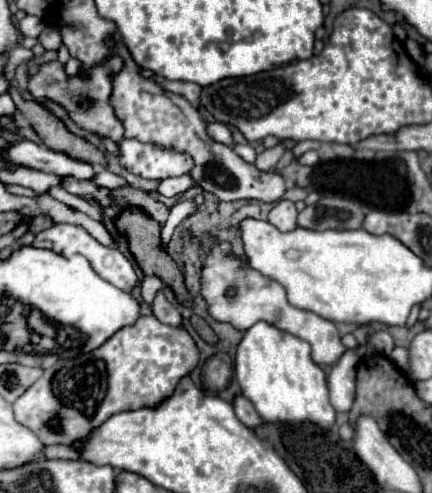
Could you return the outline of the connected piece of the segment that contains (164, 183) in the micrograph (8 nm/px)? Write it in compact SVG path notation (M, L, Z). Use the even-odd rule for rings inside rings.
M185 174L185 176L177 176L177 178L165 178L161 180L159 184L159 192L163 196L175 196L175 194L181 194L185 192L187 188L191 188L195 182Z

